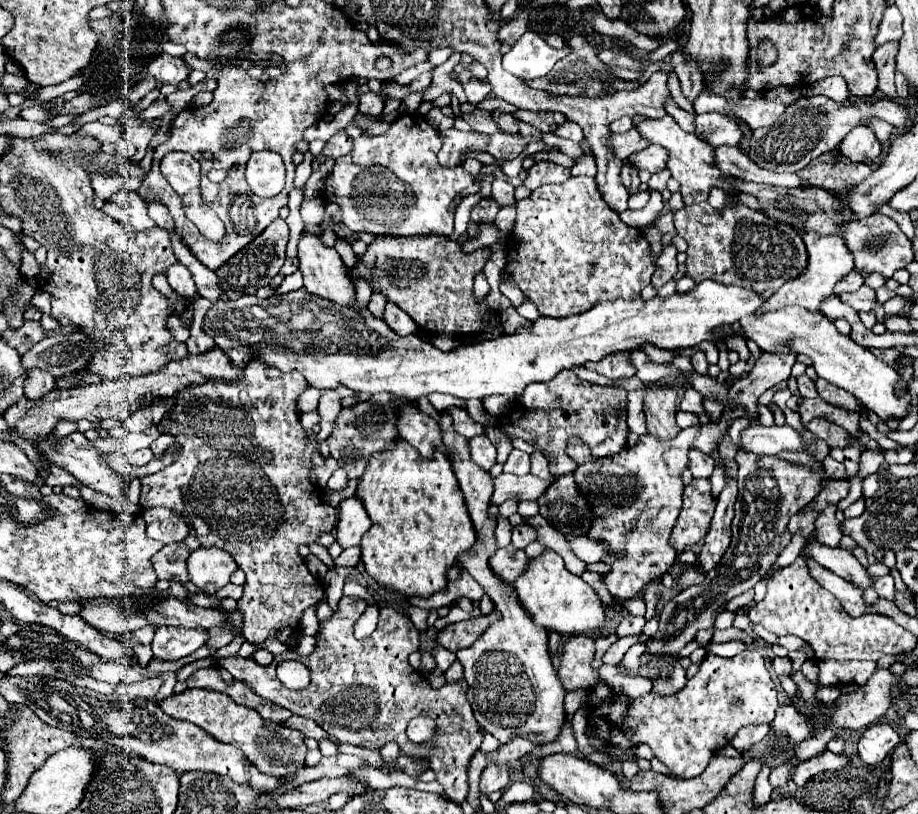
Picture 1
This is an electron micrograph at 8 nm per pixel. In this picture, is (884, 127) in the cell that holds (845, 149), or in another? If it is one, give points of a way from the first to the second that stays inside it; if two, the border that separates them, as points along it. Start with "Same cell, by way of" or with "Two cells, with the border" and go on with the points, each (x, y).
Two cells, with the border (867, 125), (874, 131), (874, 134), (877, 136), (877, 139), (879, 139), (879, 141), (883, 144), (883, 147), (885, 149)

